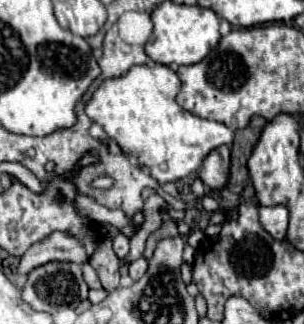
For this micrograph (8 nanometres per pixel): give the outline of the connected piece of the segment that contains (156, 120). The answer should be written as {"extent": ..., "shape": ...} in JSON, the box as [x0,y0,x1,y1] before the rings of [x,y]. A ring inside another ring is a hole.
{"extent":[84,66,234,184],"shape":[[[132,66],[128,74],[104,80],[86,102],[84,112],[92,122],[104,128],[108,138],[114,140],[124,154],[136,156],[154,180],[160,184],[176,182],[198,172],[204,156],[208,156],[212,148],[232,144],[234,140],[234,132],[226,124],[198,118],[180,108],[174,100],[178,92],[180,78],[170,66]]]}

